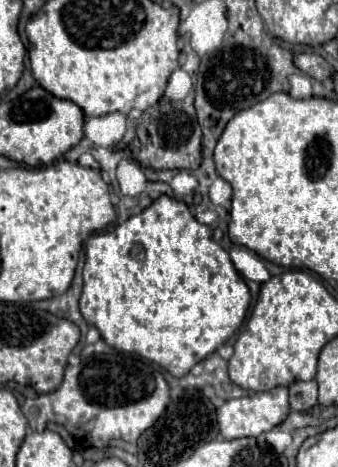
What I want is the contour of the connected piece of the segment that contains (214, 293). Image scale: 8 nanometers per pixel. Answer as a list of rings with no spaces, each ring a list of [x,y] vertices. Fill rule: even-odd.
[[[159,196],[149,208],[145,208],[141,214],[137,216],[131,216],[129,220],[125,220],[123,224],[119,224],[117,228],[117,234],[113,232],[101,232],[101,234],[93,234],[89,240],[87,240],[87,246],[85,246],[85,268],[83,268],[83,294],[81,294],[81,300],[79,300],[79,306],[81,306],[81,314],[83,318],[99,328],[101,332],[101,338],[115,350],[121,350],[121,352],[131,352],[131,354],[139,354],[147,360],[153,360],[157,362],[159,366],[163,366],[165,370],[169,370],[173,376],[181,378],[185,376],[193,364],[201,362],[205,356],[213,354],[245,320],[245,314],[247,314],[247,308],[249,308],[249,302],[251,302],[251,294],[249,294],[249,288],[247,284],[243,282],[241,274],[235,270],[229,254],[213,240],[213,230],[205,224],[199,224],[195,220],[195,216],[189,212],[189,206],[183,202],[183,200],[177,200],[177,198],[171,198],[171,196]]]

